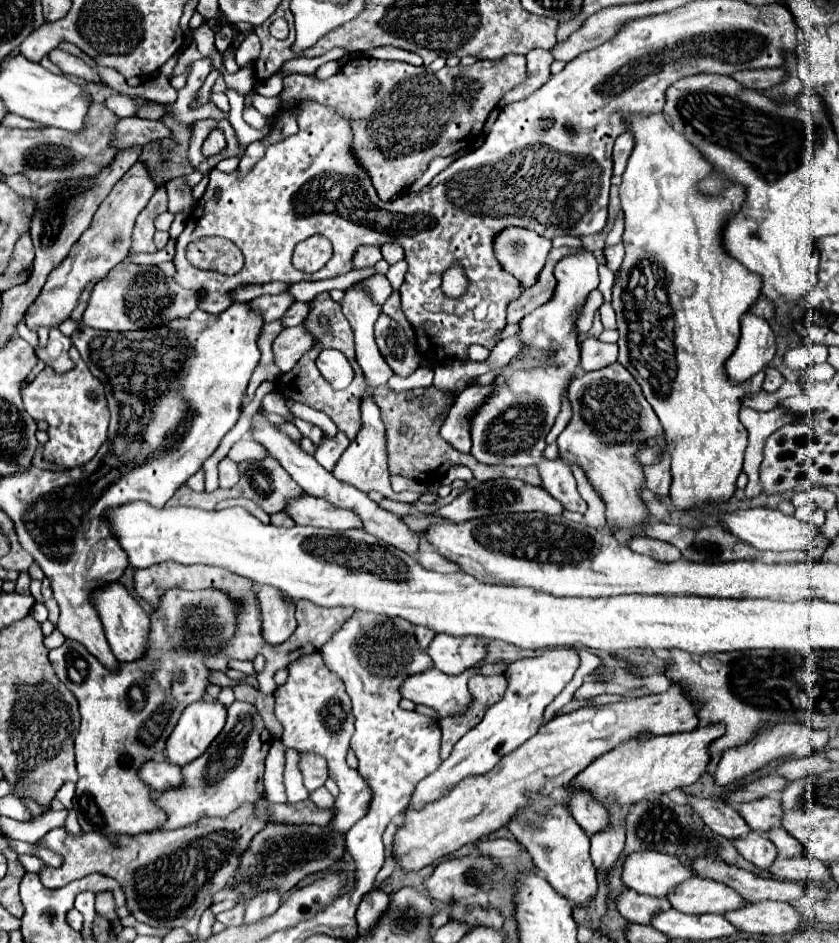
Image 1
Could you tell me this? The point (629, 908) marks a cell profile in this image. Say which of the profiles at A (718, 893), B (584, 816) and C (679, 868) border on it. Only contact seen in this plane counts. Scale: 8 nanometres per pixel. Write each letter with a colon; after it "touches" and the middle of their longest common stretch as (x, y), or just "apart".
A: touches (670, 903)
B: apart
C: touches (646, 894)

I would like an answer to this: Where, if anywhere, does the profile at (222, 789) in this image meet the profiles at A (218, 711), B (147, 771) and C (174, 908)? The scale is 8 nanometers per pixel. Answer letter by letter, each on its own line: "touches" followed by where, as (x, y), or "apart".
A: touches (211, 742)
B: touches (173, 786)
C: touches (206, 817)

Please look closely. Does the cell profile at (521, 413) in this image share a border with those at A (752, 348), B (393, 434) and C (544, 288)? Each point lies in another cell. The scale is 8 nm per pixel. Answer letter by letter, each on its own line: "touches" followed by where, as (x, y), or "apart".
A: apart
B: touches (508, 466)
C: touches (553, 288)

